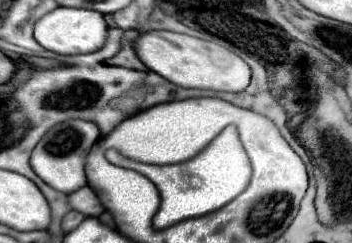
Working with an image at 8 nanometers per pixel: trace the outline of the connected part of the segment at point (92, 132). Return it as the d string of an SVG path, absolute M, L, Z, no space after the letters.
M70 119L64 123L54 125L34 147L30 155L30 165L36 171L36 175L46 181L50 187L62 191L62 193L72 193L74 189L80 189L86 185L86 175L84 175L84 161L86 153L90 153L92 145L100 137L100 129L92 121L84 119Z

